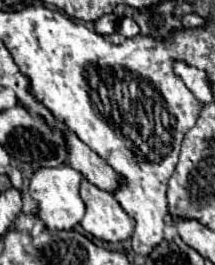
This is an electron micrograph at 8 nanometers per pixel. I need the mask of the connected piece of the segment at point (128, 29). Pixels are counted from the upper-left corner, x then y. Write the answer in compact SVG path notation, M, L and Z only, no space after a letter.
M123 18L123 20L119 22L119 34L125 36L125 38L137 36L137 34L139 34L139 26L137 26L131 18Z

